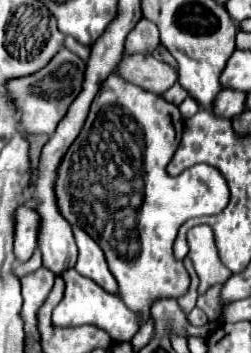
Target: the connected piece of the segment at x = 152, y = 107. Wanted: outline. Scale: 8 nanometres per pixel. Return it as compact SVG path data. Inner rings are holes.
M112 72L92 100L78 140L74 140L66 150L54 180L60 214L72 226L82 226L82 230L88 232L88 236L92 236L104 250L108 268L118 282L120 296L124 304L138 314L140 326L150 318L150 308L158 298L180 298L188 292L190 276L182 260L176 260L172 252L178 228L190 218L220 214L230 198L226 182L216 168L188 168L178 178L168 176L166 166L182 140L182 126L184 122L176 104L170 104L162 96L142 90L118 76L118 72Z

